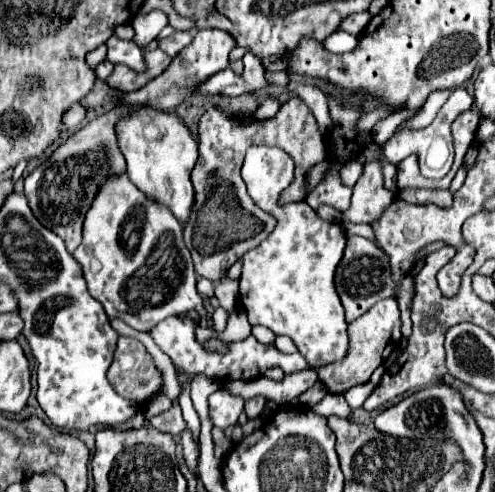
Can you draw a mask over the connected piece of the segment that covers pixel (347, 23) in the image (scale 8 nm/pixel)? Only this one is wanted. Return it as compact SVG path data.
M367 11L351 14L343 20L340 29L358 37L363 34L363 30L369 24L371 18L372 16Z

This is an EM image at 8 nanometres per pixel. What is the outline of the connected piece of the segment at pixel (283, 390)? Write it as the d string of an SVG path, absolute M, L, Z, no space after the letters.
M313 368L287 374L281 382L273 382L265 376L255 380L237 380L237 382L223 382L221 388L231 392L233 396L239 396L243 400L251 400L255 396L265 396L269 400L275 400L277 404L291 404L297 396L301 396L305 390L313 386L313 382L319 380Z

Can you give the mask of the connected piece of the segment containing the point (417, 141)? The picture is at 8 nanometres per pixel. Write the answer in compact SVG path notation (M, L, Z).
M455 88L449 96L449 100L445 102L445 106L439 110L437 118L423 130L401 130L401 132L395 132L393 138L383 146L383 156L393 166L397 166L403 158L407 158L409 154L417 154L419 156L419 166L421 166L421 172L425 178L431 178L431 180L439 180L443 178L449 170L451 170L451 164L453 164L453 140L451 140L451 122L465 110L471 110L473 106L473 98L467 94L465 88Z

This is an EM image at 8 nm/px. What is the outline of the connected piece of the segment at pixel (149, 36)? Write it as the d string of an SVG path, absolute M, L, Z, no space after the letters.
M153 10L147 16L135 16L131 26L135 30L135 42L145 48L151 40L157 38L161 28L167 26L167 16L161 10Z

